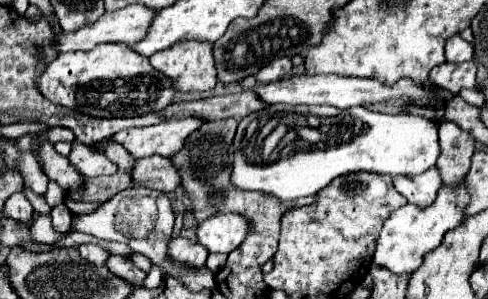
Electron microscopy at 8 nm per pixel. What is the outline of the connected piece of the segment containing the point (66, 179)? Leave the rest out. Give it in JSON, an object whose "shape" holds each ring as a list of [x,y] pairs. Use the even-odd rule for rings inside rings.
{"shape":[[[49,142],[41,144],[37,148],[37,156],[39,156],[41,168],[47,174],[47,178],[55,180],[65,192],[81,188],[81,184],[83,184],[81,174],[69,164],[69,160],[65,156],[61,156],[61,154],[55,152],[53,144],[49,144]]]}

